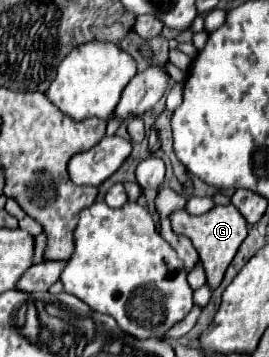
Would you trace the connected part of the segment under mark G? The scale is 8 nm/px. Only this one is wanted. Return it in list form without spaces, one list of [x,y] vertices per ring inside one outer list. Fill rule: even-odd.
[[[217,205],[215,209],[211,209],[209,213],[203,213],[203,215],[189,215],[187,211],[173,213],[171,219],[173,219],[173,229],[191,239],[193,247],[199,253],[201,265],[205,269],[207,285],[211,291],[215,291],[221,285],[223,275],[225,275],[229,263],[233,261],[239,245],[247,237],[247,229],[249,229],[247,221],[241,217],[241,213],[233,205],[225,205],[225,207]]]

